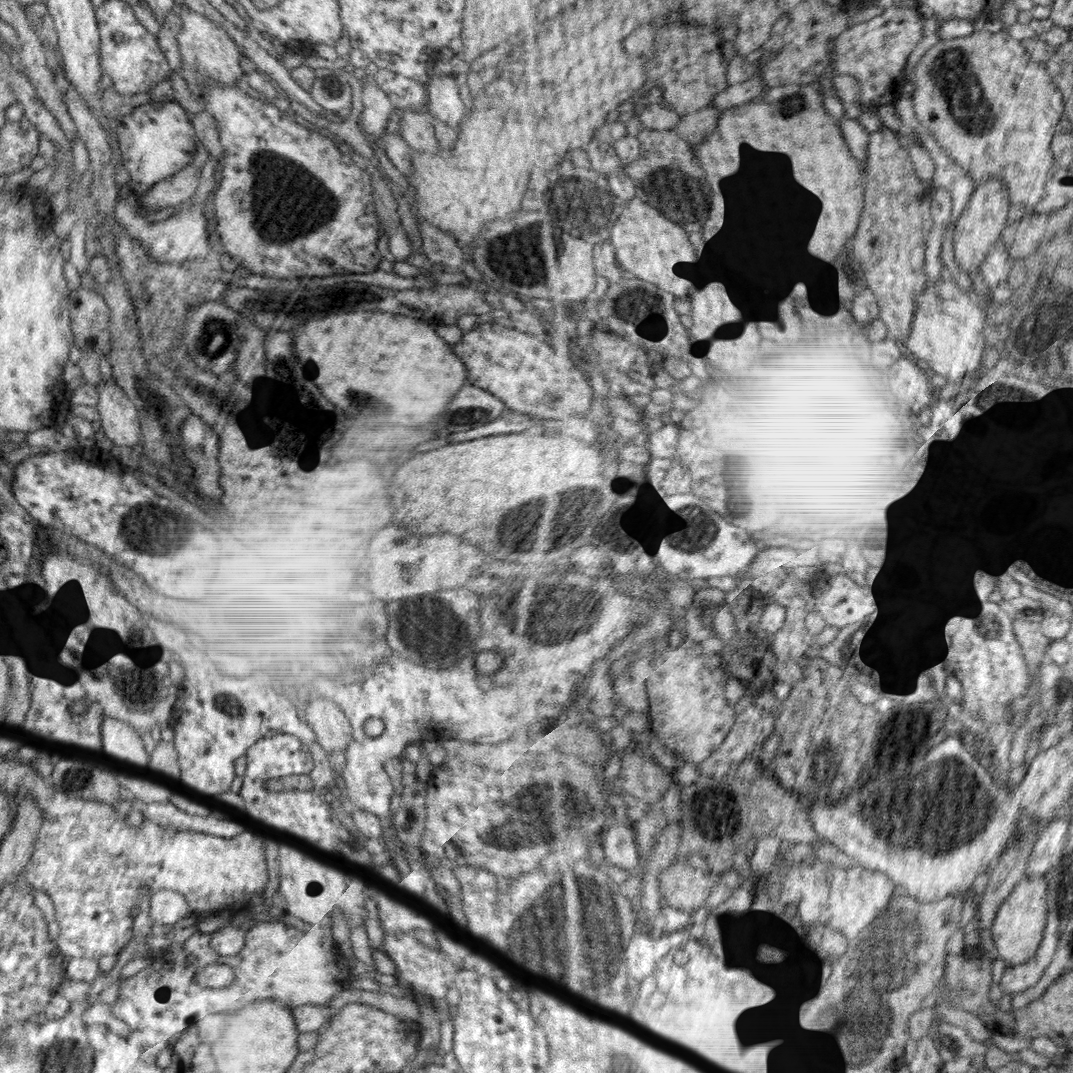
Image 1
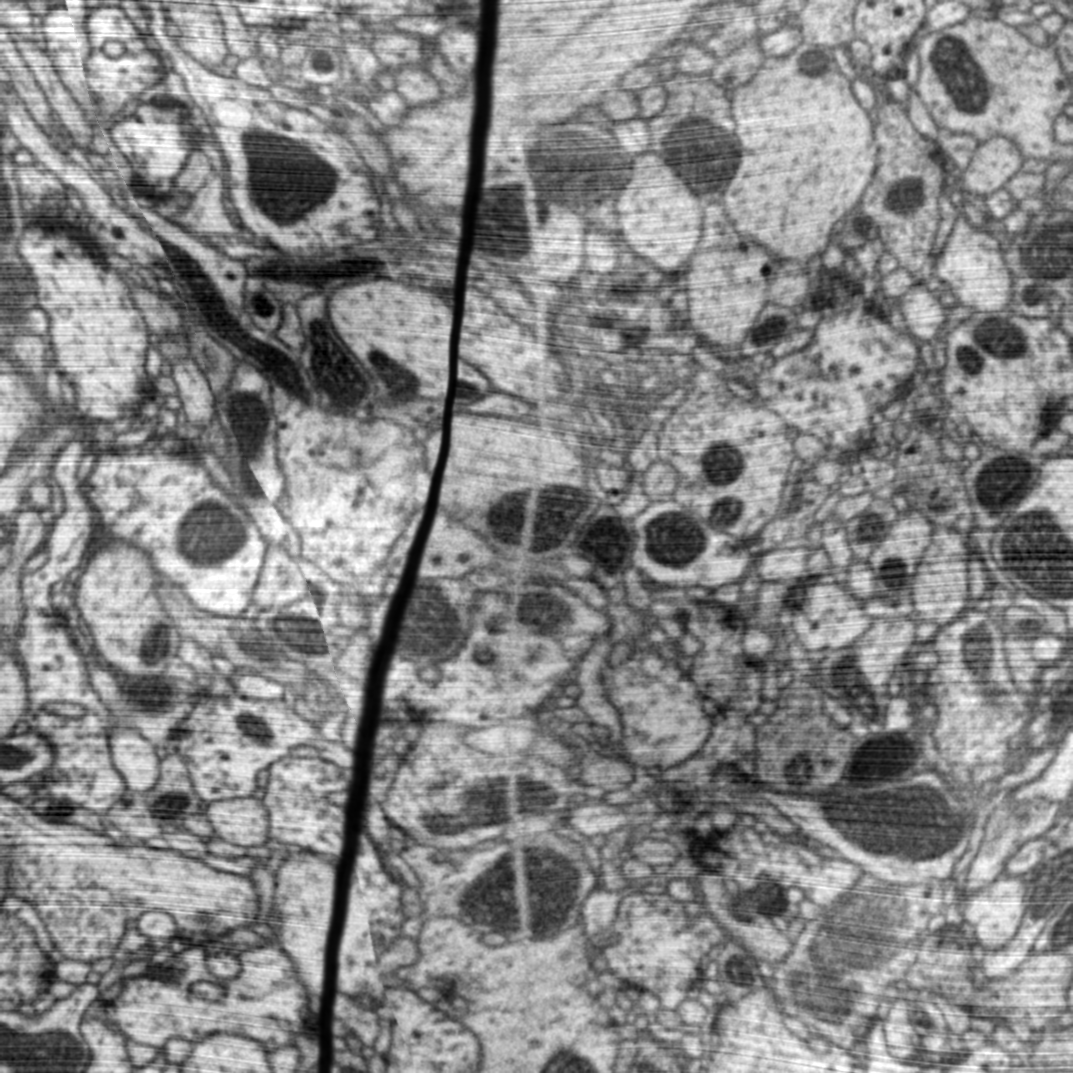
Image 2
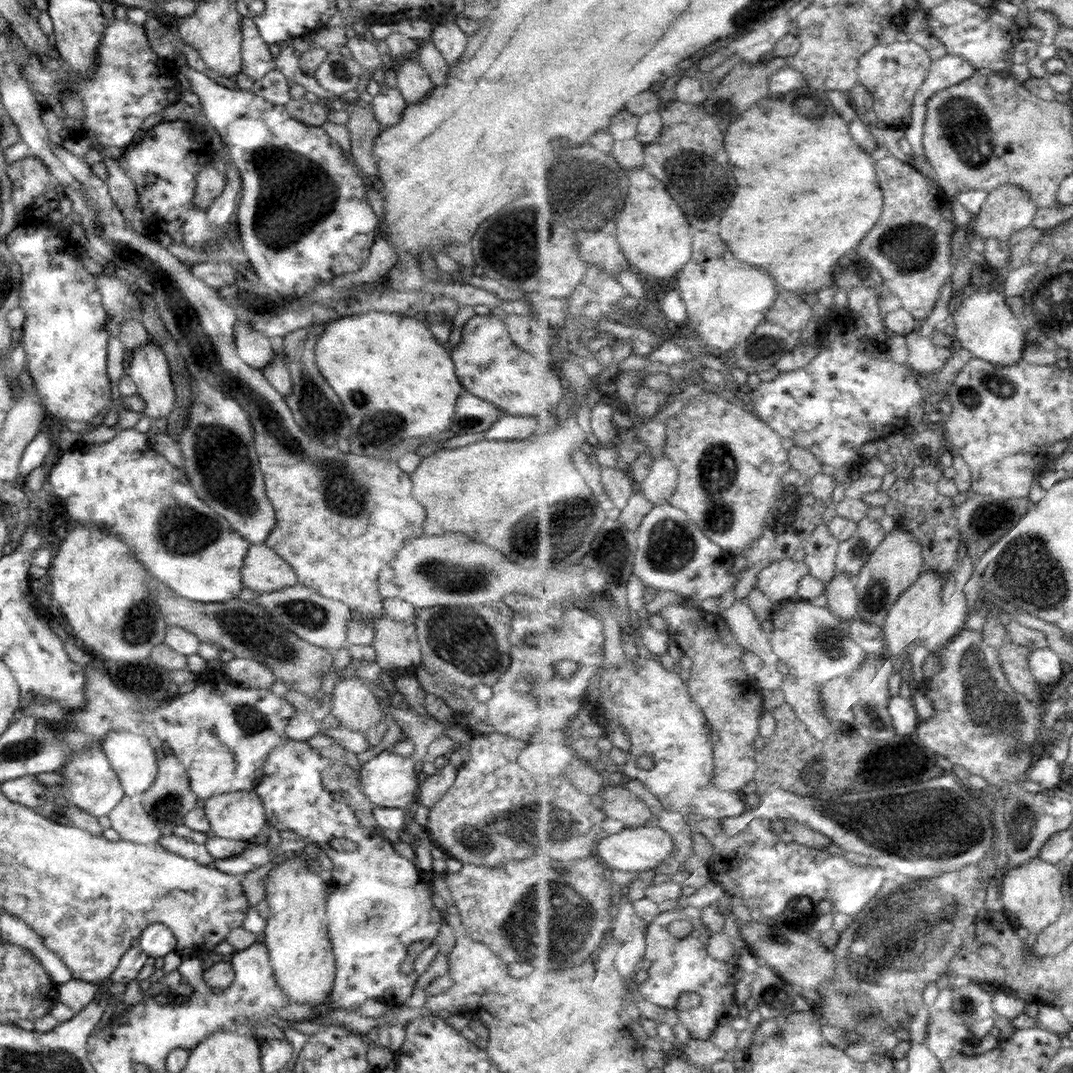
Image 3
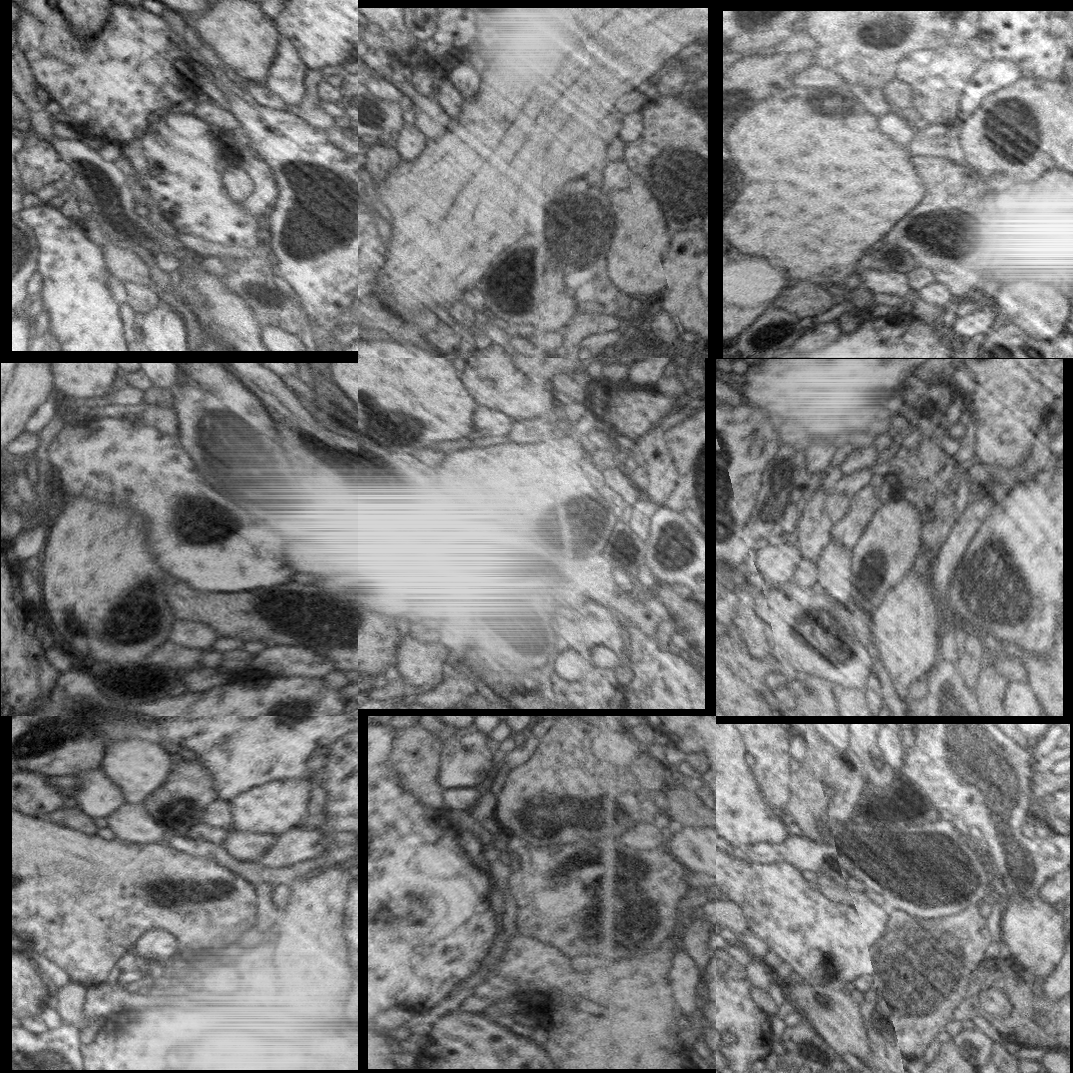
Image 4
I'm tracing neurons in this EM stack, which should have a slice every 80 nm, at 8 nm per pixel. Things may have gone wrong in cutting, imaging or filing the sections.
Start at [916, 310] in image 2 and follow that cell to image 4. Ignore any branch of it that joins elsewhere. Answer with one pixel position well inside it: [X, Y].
[980, 322]

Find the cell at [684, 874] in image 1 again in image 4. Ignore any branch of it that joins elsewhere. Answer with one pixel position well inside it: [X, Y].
[729, 915]

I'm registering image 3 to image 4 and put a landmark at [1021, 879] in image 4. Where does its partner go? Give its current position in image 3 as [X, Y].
[1024, 833]

